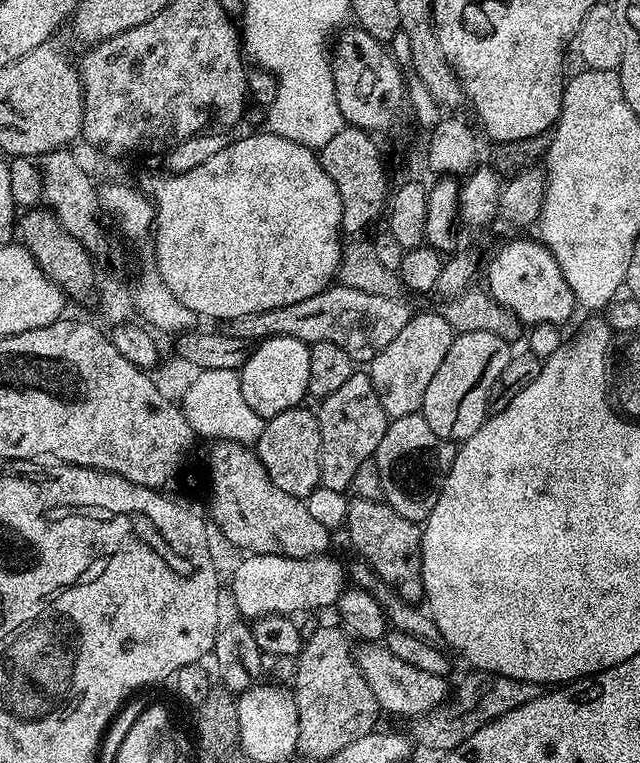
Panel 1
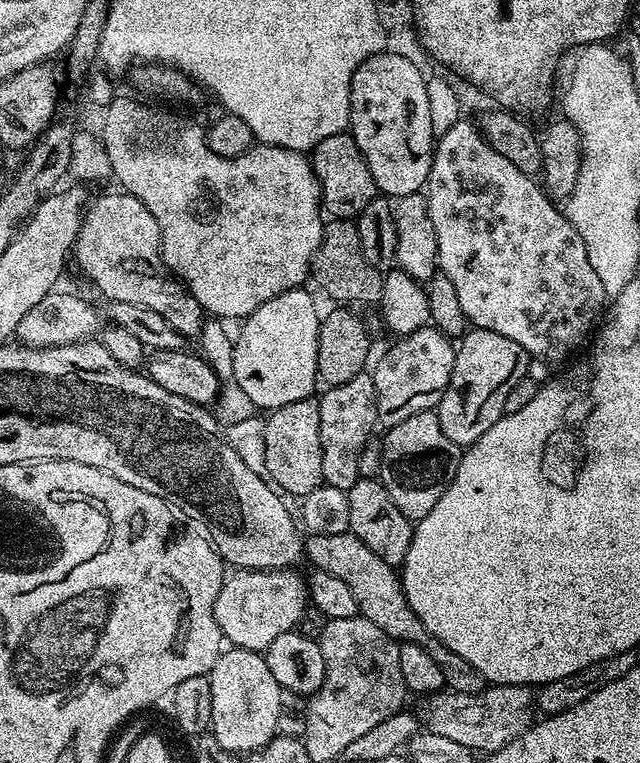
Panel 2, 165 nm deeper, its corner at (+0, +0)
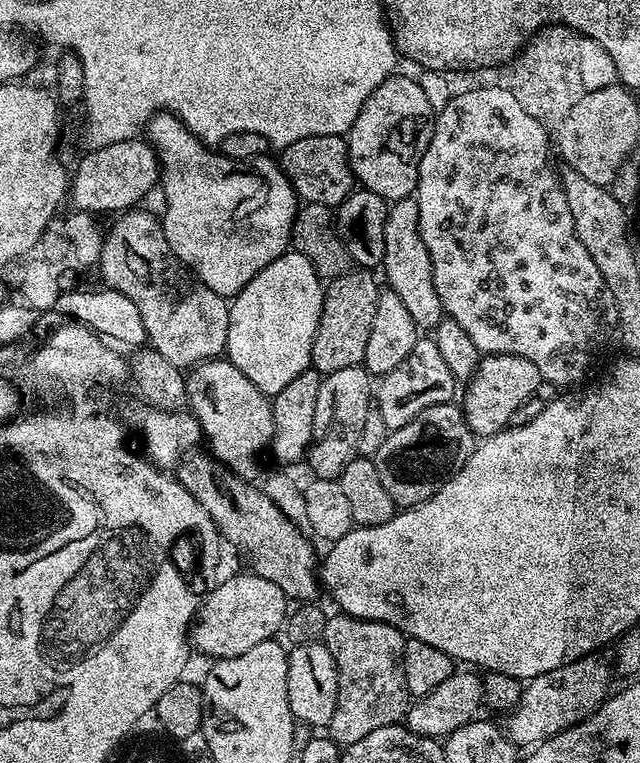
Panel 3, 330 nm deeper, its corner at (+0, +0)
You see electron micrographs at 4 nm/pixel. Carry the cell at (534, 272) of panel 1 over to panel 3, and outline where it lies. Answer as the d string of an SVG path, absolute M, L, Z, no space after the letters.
M472 88L470 94L452 97L444 109L435 113L432 137L422 154L414 198L418 202L422 242L426 242L430 250L430 262L434 266L434 286L438 290L440 305L444 308L447 319L458 322L458 326L466 330L470 342L474 342L480 353L490 356L510 354L526 358L526 362L534 362L534 366L538 366L541 381L548 381L555 386L576 386L585 379L583 376L587 374L592 359L599 354L600 347L607 342L611 332L613 335L617 327L616 303L614 294L610 294L602 278L602 270L594 266L590 250L582 246L574 230L574 218L570 214L570 206L566 203L566 194L564 187L560 185L557 169L548 165L550 140L549 137L548 140L544 137L540 128L543 128L541 121L530 118L530 114L522 110L522 105L514 98L514 94L510 94L510 90L505 88Z

